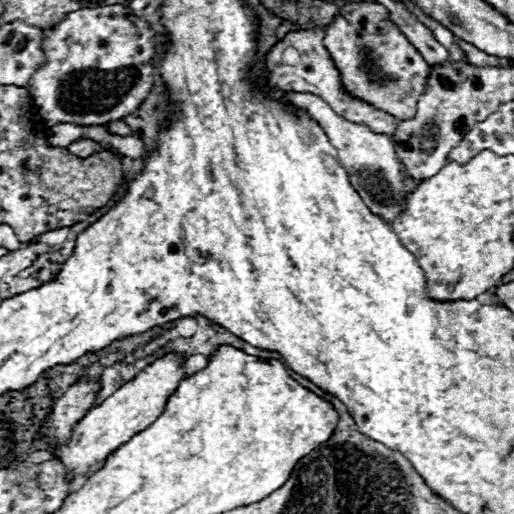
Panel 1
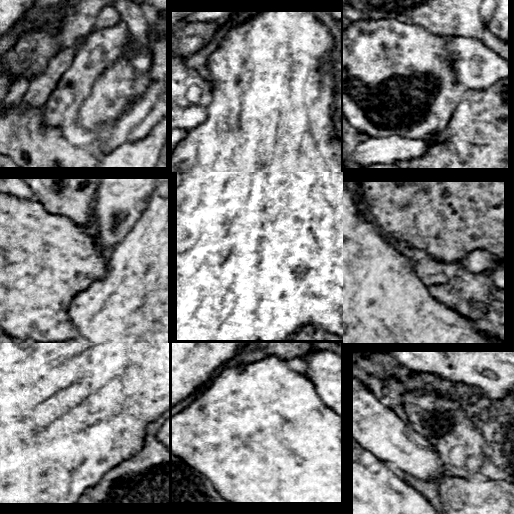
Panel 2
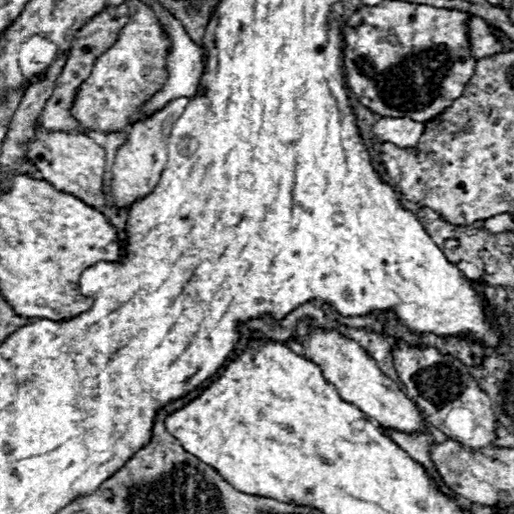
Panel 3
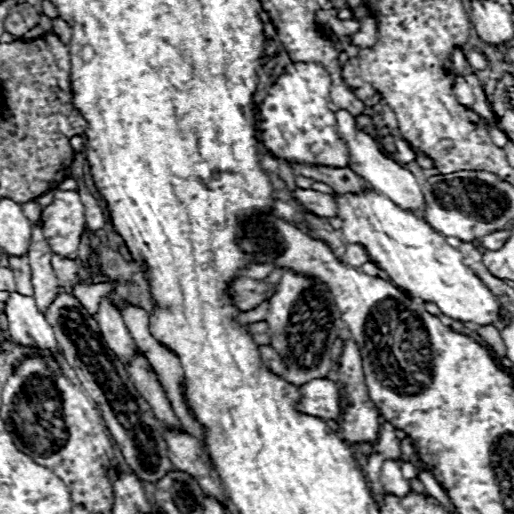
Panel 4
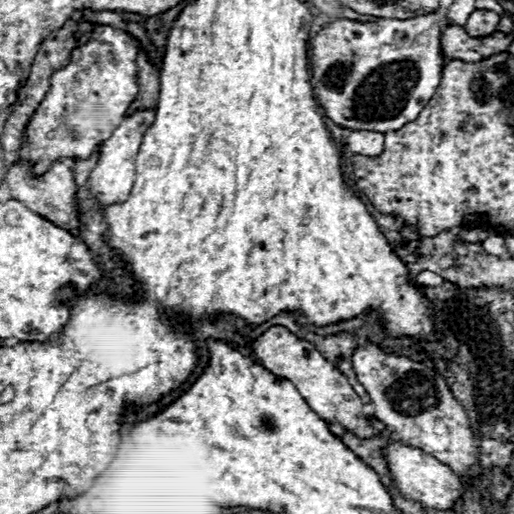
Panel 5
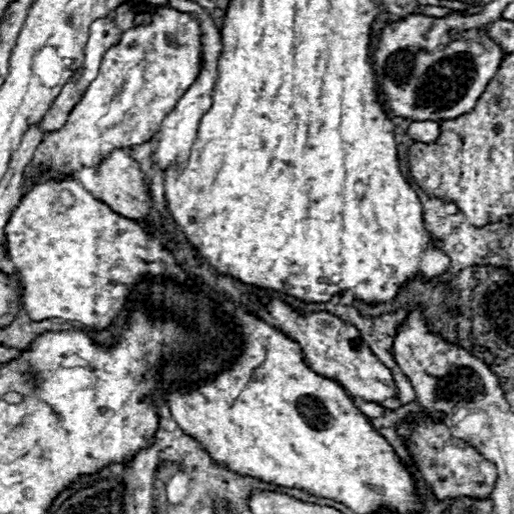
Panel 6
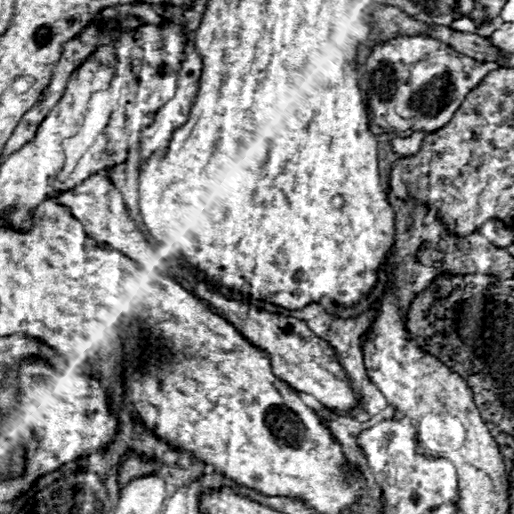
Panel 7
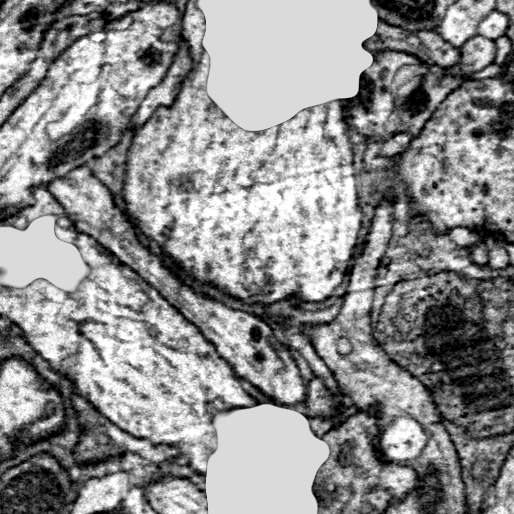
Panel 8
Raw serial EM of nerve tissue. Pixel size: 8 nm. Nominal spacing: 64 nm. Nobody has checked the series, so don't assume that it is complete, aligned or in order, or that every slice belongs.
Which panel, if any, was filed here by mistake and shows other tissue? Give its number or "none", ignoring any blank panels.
4

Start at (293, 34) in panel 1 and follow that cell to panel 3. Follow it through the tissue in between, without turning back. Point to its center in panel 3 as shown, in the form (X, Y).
(185, 63)

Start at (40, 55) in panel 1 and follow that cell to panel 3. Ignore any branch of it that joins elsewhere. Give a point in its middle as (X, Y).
(484, 44)

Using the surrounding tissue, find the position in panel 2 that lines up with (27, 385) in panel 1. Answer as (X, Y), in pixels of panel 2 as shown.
(488, 404)

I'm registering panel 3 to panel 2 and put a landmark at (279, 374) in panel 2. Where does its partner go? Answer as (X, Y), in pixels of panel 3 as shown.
(292, 365)

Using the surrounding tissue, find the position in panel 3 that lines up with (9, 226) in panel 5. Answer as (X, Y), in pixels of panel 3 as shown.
(40, 205)

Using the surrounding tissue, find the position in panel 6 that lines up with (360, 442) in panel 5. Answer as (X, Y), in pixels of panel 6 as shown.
(405, 433)

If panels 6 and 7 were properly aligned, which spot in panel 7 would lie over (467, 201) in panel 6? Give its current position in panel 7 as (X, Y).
(445, 217)

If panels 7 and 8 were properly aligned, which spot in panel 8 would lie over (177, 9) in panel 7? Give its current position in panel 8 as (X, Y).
(165, 0)

